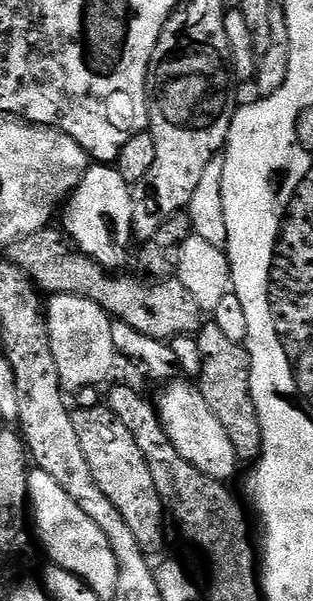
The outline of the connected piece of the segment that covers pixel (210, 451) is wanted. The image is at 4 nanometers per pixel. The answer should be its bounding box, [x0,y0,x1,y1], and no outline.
[154,379,241,482]

